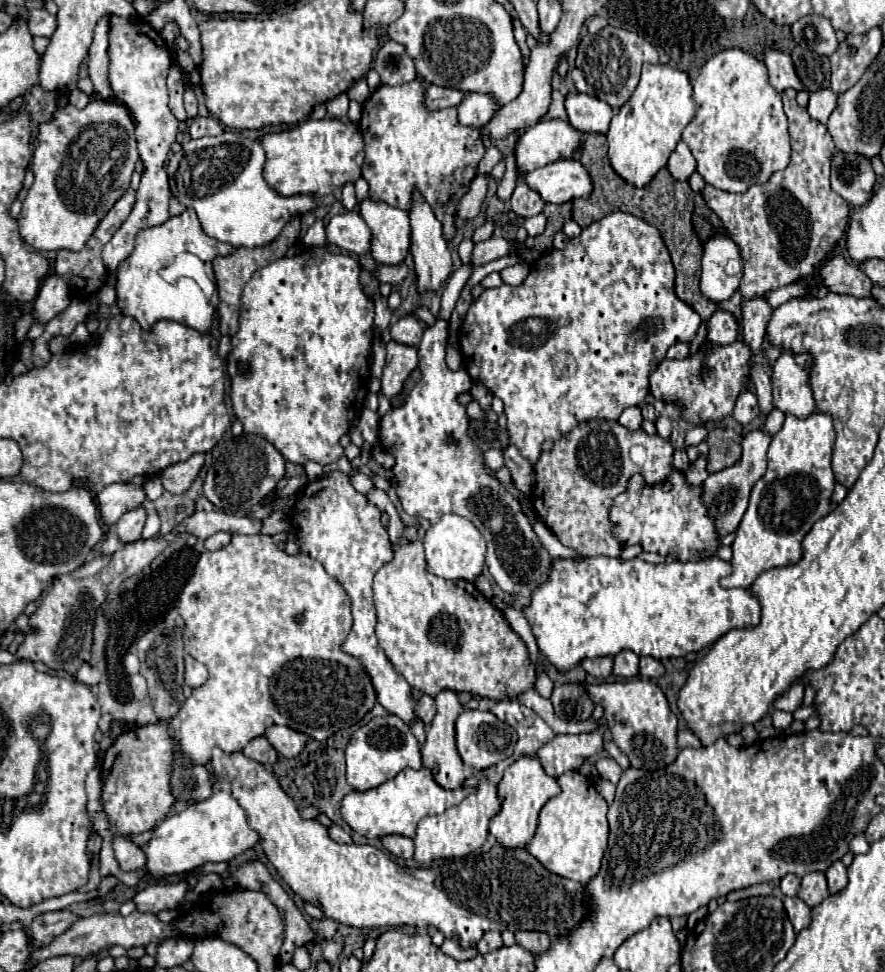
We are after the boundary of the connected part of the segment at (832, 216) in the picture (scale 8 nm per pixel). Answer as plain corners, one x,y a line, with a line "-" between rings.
784,90
782,102
784,102
784,112
788,116
790,140
792,140
790,164
784,170
774,172
768,182
754,184
752,188
748,188
746,194
730,194
712,188
710,184
702,190
706,204
718,214
724,228
732,234
732,238
740,246
740,254
744,260
744,276
740,280
740,292
742,298
746,300
754,296
764,296
764,292
792,284
800,278
812,278
816,268
826,260
828,252
842,238
848,226
850,204
830,188
830,156
836,148
832,138
828,136
826,126
810,118
806,108
800,108
796,104
796,90

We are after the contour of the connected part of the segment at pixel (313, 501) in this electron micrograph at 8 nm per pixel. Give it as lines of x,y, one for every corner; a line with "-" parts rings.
330,472
304,488
302,498
294,510
294,528
296,532
290,534
290,540
298,540
302,552
322,562
326,572
332,574
338,582
342,582
344,590
352,600
354,624
352,632
342,644
342,650
364,664
376,688
378,702
406,724
414,722
416,700
412,698
412,688
404,680
404,676
400,676
396,668
392,668
392,662
380,648
378,638
374,634
376,610
372,598
372,578
382,564
392,560
388,532
380,524
380,510
352,488
348,474

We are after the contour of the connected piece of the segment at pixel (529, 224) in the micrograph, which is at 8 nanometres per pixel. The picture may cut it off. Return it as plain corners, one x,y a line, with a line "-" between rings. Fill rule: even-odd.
538,214
538,216
526,218
526,220
524,220
524,228
526,228
528,236
538,236
538,234
542,234
544,228
546,228
546,216
544,216
544,214

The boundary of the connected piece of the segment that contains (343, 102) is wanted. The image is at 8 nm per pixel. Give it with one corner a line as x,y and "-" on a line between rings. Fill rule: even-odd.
340,94
332,100
326,102
326,108
328,108
328,114
334,116
334,118
344,118
348,114
348,96
346,94

